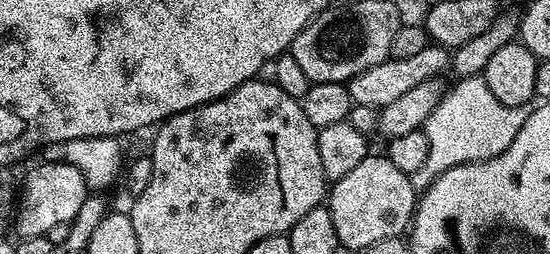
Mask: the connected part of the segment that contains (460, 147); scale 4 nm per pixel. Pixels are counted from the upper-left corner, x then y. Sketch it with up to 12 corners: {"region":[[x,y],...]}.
{"region":[[481,75],[457,79],[424,125],[414,188],[487,161],[530,108],[503,105]]}

